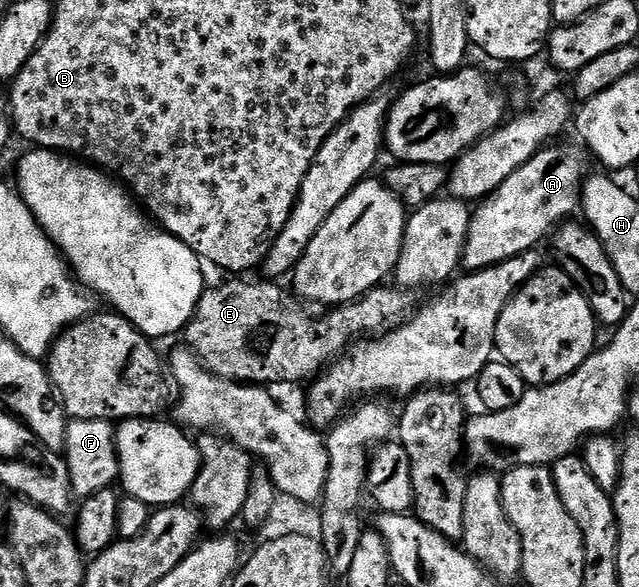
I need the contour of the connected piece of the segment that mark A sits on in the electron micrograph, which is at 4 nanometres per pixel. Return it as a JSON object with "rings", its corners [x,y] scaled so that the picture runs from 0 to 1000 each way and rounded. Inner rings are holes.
{"rings":[[[859,247],[842,257],[836,271],[806,288],[806,295],[787,308],[790,332],[767,332],[748,351],[753,354],[740,359],[725,436],[729,450],[753,451],[803,441],[818,424],[833,422],[840,400],[858,402],[895,368],[890,366],[895,359],[905,358],[906,320],[919,303],[915,278],[906,259],[872,249]],[[803,359],[809,366],[803,366]],[[790,373],[797,373],[797,380]]]}

